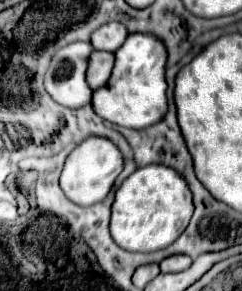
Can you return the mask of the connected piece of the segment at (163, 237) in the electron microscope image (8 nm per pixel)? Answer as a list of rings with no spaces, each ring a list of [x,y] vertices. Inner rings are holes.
[[[146,165],[136,169],[116,191],[112,205],[110,233],[118,247],[126,251],[150,253],[168,247],[182,235],[192,217],[192,191],[186,179],[172,167]]]

